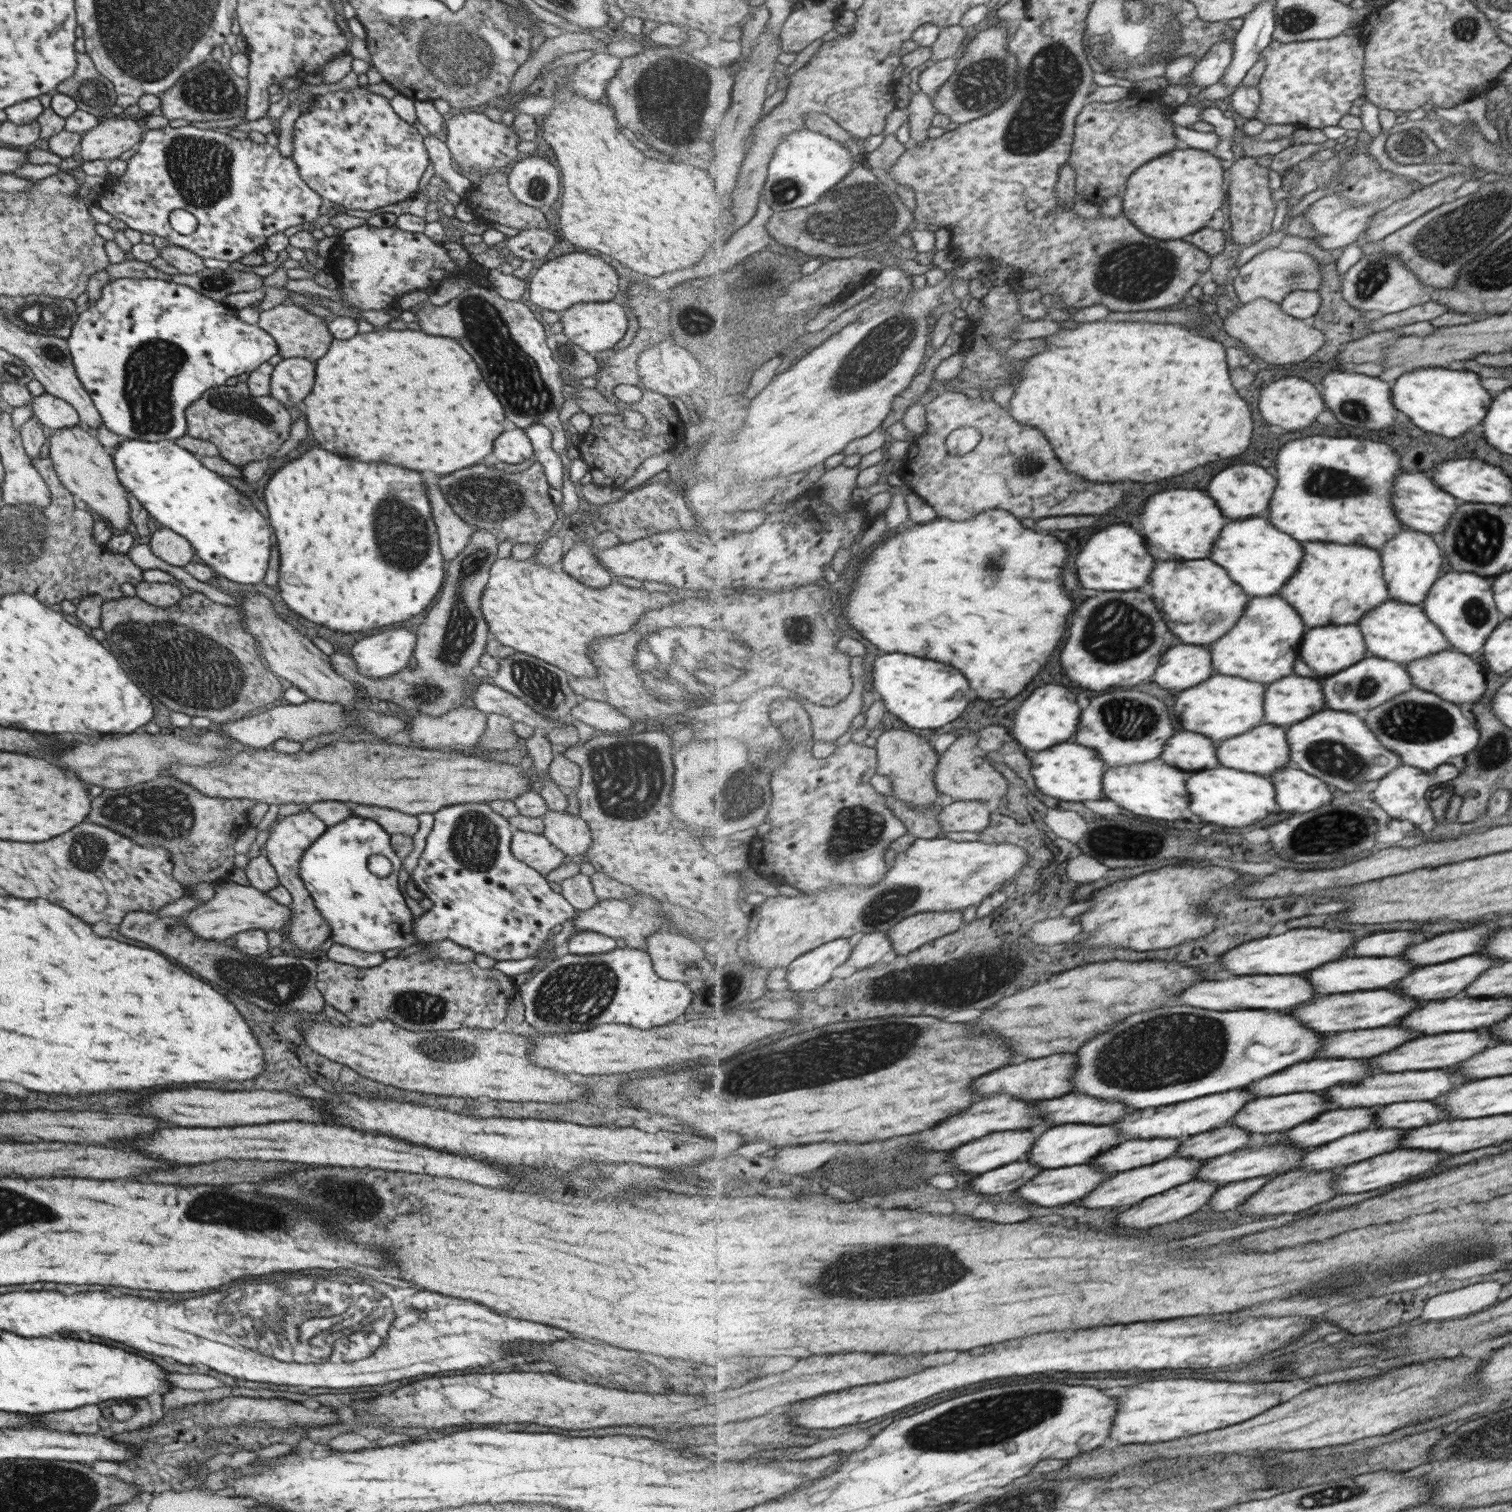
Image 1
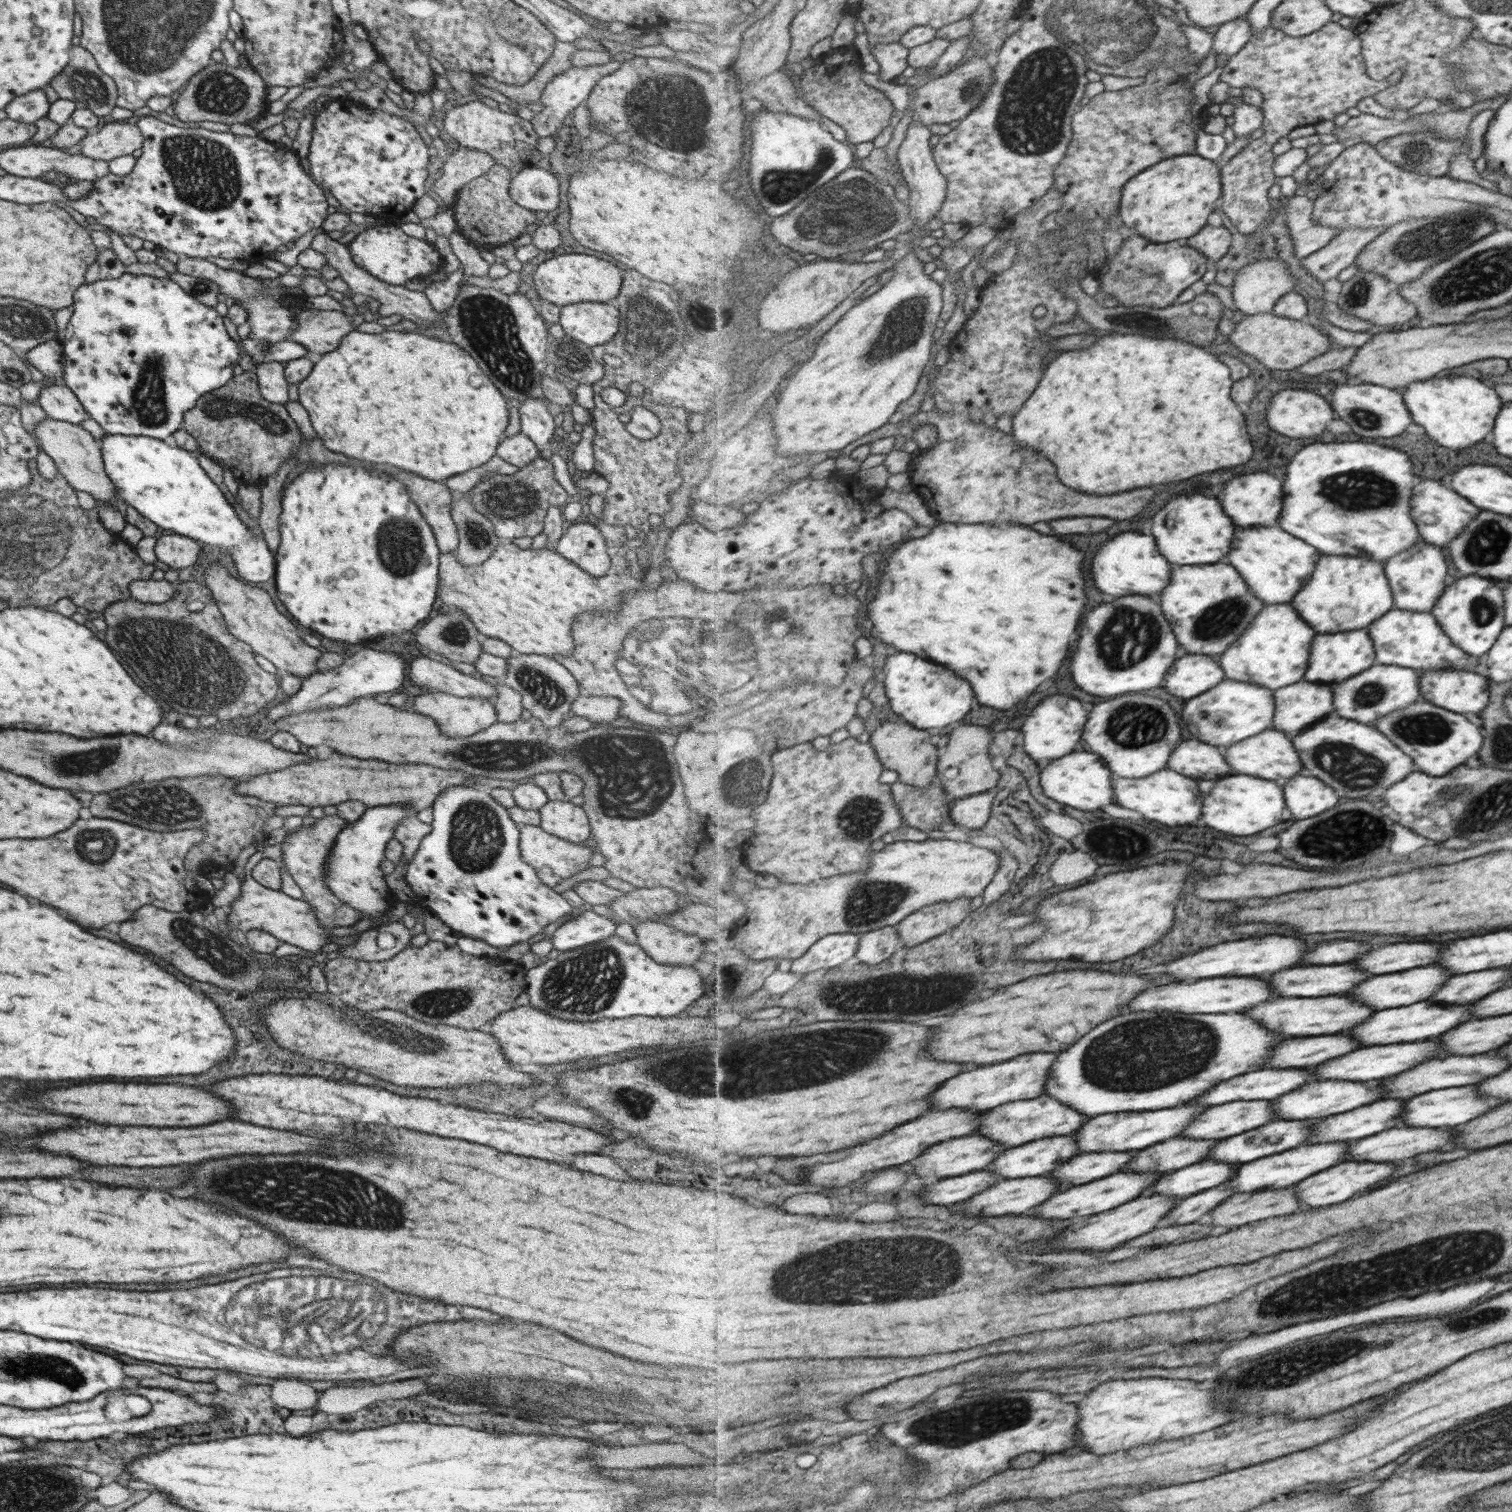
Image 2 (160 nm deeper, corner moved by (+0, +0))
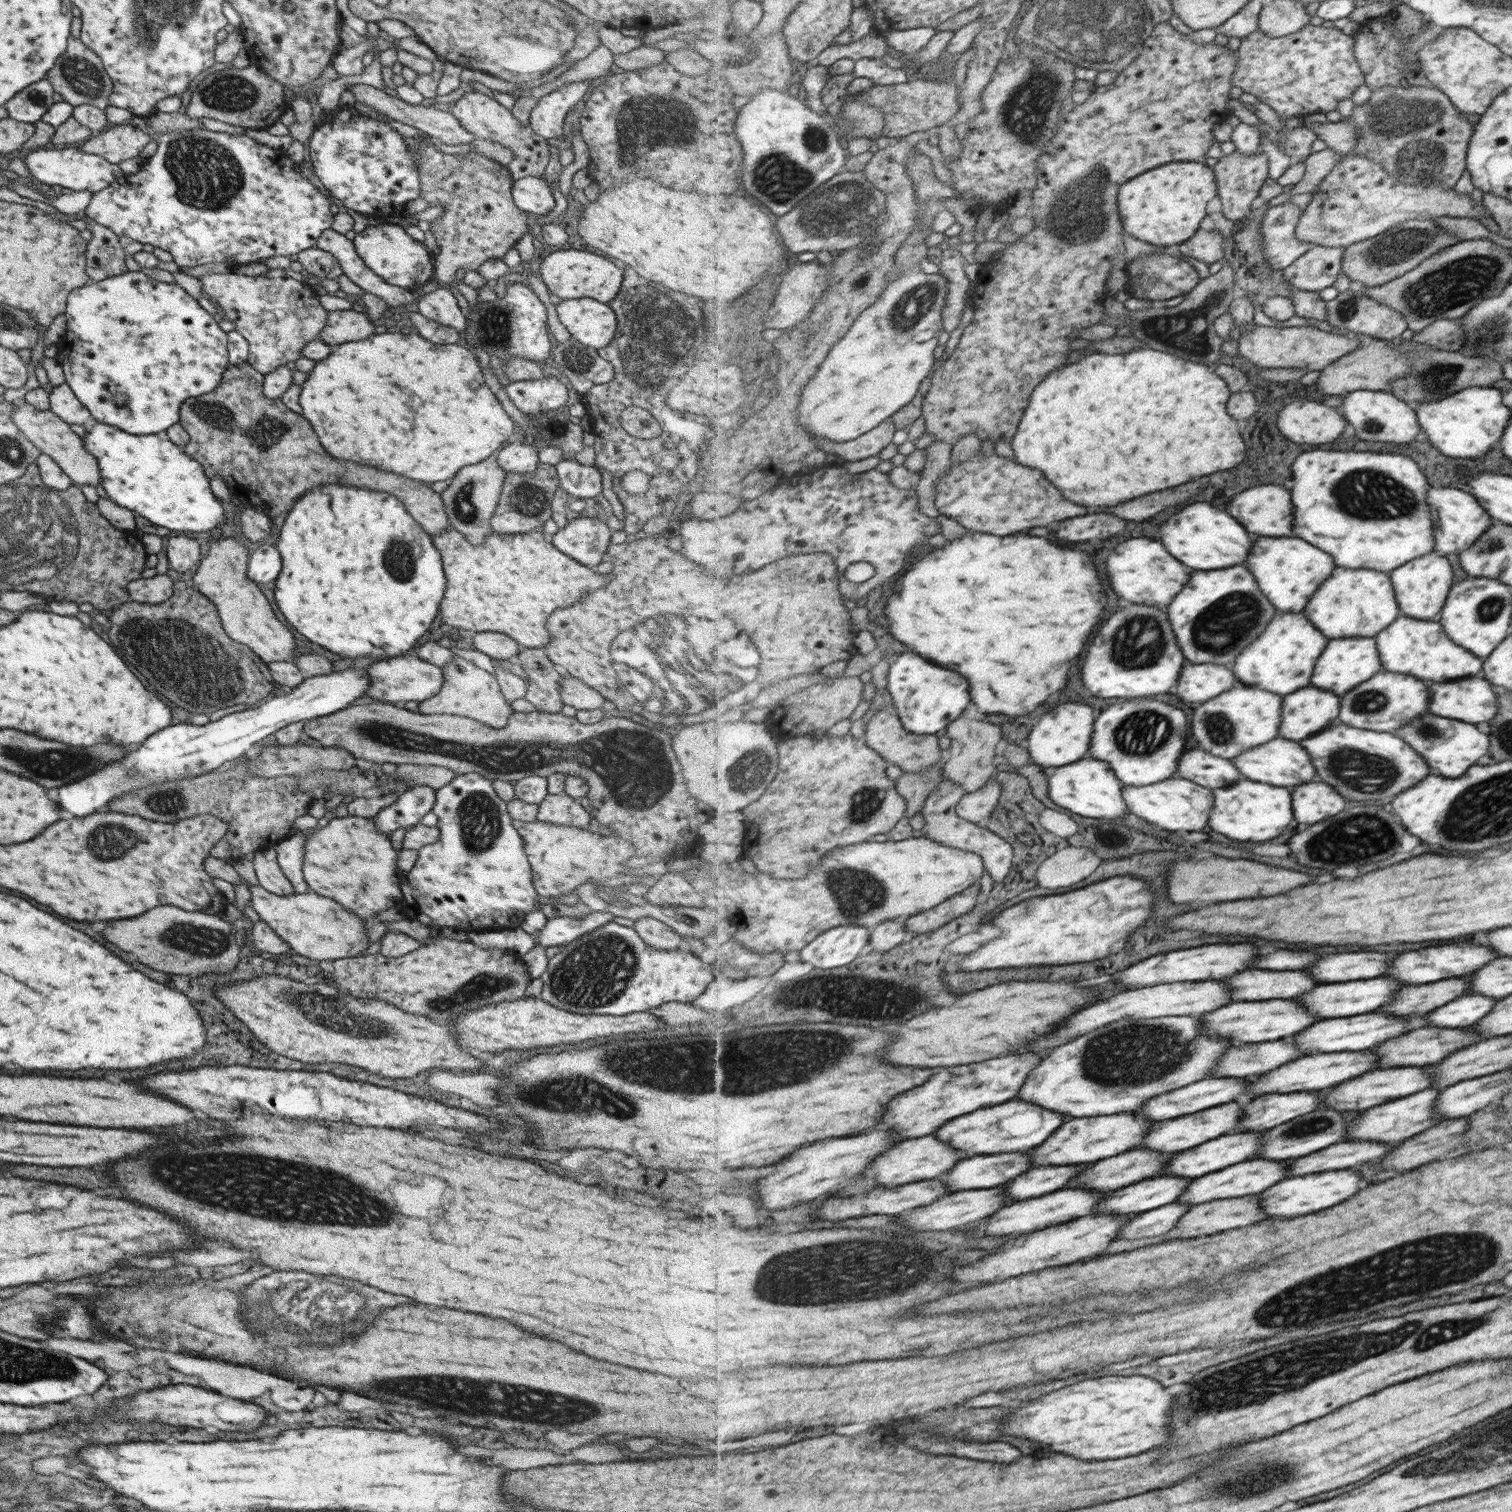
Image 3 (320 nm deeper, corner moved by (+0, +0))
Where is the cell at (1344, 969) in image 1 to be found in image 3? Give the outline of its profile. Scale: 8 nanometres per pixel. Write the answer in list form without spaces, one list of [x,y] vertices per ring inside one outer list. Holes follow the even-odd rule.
[[[1247,970],[1227,978],[1233,1000],[1273,1000],[1273,998],[1295,998],[1301,992],[1313,990],[1319,982],[1303,970]]]

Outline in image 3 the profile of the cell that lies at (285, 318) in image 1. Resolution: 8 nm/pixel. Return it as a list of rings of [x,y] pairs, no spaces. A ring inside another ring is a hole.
[[[362,308],[328,310],[325,326],[319,330],[317,339],[333,347],[343,342],[365,340],[373,334],[373,322]]]

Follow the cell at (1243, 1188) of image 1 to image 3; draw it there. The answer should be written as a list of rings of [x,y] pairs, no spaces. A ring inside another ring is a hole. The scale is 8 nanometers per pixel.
[[[1175,1201],[1135,1215],[1119,1232],[1119,1240],[1141,1240],[1161,1236],[1175,1228],[1177,1221],[1192,1209],[1193,1204]]]

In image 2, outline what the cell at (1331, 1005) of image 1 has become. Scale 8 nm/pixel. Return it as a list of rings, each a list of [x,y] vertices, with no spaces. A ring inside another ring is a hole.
[[[1323,996],[1323,998],[1273,998],[1271,1002],[1261,1002],[1259,1006],[1247,1009],[1247,1014],[1255,1018],[1257,1022],[1267,1026],[1273,1032],[1291,1036],[1325,1036],[1325,1034],[1337,1034],[1343,1030],[1349,1030],[1357,1026],[1359,1022],[1367,1020],[1371,1014],[1375,1014],[1373,1008],[1353,1002],[1345,996]]]

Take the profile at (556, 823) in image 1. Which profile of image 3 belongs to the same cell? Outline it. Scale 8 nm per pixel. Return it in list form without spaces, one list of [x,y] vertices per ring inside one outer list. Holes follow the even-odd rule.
[[[564,792],[549,794],[538,804],[536,820],[552,825],[589,828],[591,814]]]

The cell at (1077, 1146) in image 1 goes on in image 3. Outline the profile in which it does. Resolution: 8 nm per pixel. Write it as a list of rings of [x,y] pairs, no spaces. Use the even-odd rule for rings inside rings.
[[[981,1154],[960,1160],[954,1169],[942,1174],[939,1179],[948,1184],[953,1193],[963,1190],[989,1189],[1012,1181],[1033,1168],[1031,1154]]]

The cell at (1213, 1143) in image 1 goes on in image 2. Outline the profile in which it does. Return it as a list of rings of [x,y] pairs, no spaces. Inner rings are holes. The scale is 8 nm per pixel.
[[[1175,1137],[1140,1150],[1120,1172],[1171,1173],[1205,1160],[1217,1141]]]

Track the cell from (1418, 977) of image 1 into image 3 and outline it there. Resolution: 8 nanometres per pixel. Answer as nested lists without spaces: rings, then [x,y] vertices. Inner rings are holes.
[[[1371,978],[1371,980],[1357,980],[1357,982],[1339,982],[1339,984],[1323,984],[1317,986],[1311,992],[1305,992],[1299,996],[1299,1002],[1305,1004],[1305,1008],[1317,1016],[1323,1018],[1337,1018],[1337,1016],[1355,1016],[1355,1014],[1367,1014],[1377,1010],[1381,1004],[1385,1004],[1385,998],[1391,996],[1395,990],[1395,982],[1387,978]]]

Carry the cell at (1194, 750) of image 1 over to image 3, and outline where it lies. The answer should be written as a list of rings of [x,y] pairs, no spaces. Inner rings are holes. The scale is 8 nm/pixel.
[[[1191,750],[1189,754],[1185,754],[1185,758],[1181,758],[1181,770],[1177,770],[1175,778],[1189,778],[1205,788],[1223,788],[1239,782],[1239,770],[1240,768],[1237,768],[1231,760],[1217,758],[1205,750]]]

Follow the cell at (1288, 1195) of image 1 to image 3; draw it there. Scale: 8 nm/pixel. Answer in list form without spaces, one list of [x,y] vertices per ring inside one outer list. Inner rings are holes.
[[[1252,1194],[1193,1205],[1192,1209],[1175,1225],[1177,1238],[1189,1239],[1197,1236],[1201,1238],[1207,1234],[1224,1233],[1231,1228],[1241,1228],[1259,1222],[1267,1218],[1266,1212],[1261,1210],[1260,1202],[1260,1195]]]

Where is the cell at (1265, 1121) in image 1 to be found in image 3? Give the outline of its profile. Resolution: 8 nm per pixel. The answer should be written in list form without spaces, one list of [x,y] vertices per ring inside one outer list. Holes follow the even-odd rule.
[[[1231,1102],[1222,1104],[1221,1106],[1214,1106],[1207,1110],[1201,1110],[1196,1114],[1189,1114],[1187,1116],[1180,1116],[1172,1120],[1157,1121],[1153,1123],[1153,1128],[1147,1134],[1147,1138],[1143,1140],[1141,1148],[1150,1148],[1150,1150],[1161,1150],[1162,1152],[1180,1152],[1189,1150],[1203,1144],[1204,1142],[1212,1141],[1219,1138],[1219,1136],[1229,1135],[1235,1132],[1239,1123],[1242,1121],[1242,1110],[1238,1102]]]

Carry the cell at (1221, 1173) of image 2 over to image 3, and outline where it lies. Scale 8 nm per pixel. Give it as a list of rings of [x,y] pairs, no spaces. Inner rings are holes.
[[[1161,1175],[1120,1188],[1098,1202],[1094,1214],[1139,1214],[1178,1200],[1195,1178]]]

